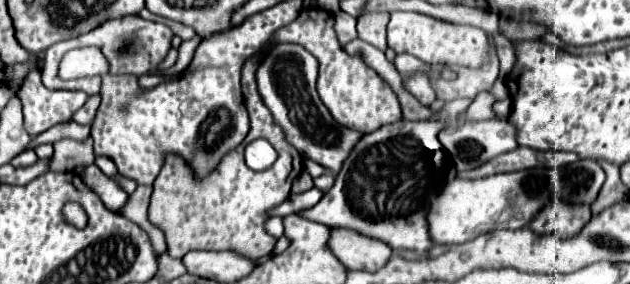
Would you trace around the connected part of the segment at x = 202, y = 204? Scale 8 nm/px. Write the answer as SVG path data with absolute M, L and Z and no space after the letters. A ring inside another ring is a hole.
M253 55L241 69L242 94L251 125L243 143L225 155L221 163L203 179L199 179L193 169L187 167L181 155L169 153L159 177L155 179L149 205L149 221L155 227L163 229L167 235L168 253L173 258L182 259L189 251L203 250L237 251L237 255L257 259L269 255L275 245L275 239L265 231L265 221L269 219L267 209L283 203L289 197L291 183L303 169L303 159L297 151L293 151L293 147L289 147L289 143L285 143L283 133L273 123L269 109L263 105L255 83L255 71L259 64L259 57ZM255 139L267 139L277 151L277 161L265 171L249 169L243 159L245 145Z

